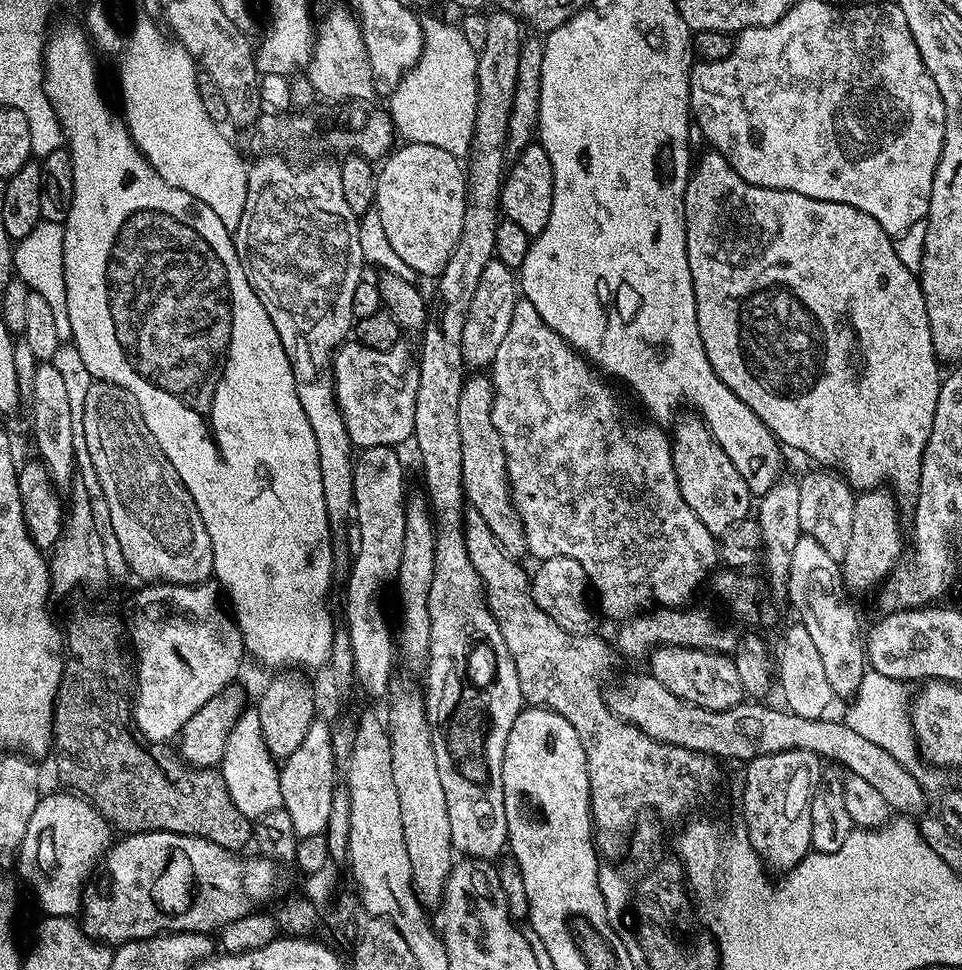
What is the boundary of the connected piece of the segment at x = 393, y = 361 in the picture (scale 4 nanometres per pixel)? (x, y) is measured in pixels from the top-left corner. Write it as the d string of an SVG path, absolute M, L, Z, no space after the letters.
M345 342L332 358L332 377L336 404L346 424L353 445L363 450L374 446L401 446L413 439L414 402L418 394L417 361L404 346L389 352L367 348L359 342Z

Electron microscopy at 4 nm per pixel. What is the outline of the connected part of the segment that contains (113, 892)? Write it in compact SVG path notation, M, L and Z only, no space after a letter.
M133 832L121 835L109 847L106 853L106 861L108 860L108 896L96 896L93 900L88 900L84 904L84 920L82 919L84 933L92 940L99 940L105 946L119 946L131 940L145 940L151 936L162 936L170 932L203 932L212 934L217 930L224 929L236 919L252 914L256 908L255 904L266 903L276 892L277 865L273 861L263 858L239 860L240 858L237 853L228 852L222 846L197 836L174 834L173 832Z

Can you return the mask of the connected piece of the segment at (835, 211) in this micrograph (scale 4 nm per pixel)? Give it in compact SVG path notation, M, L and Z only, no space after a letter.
M708 150L691 169L684 195L684 221L698 314L698 334L702 334L702 346L706 350L706 358L710 358L714 374L718 374L718 378L722 378L722 382L734 390L737 398L754 410L754 414L785 449L793 448L817 460L817 465L839 470L853 489L871 490L887 486L896 497L899 515L915 517L916 503L920 497L920 469L924 463L924 448L934 426L942 364L930 338L930 318L926 318L926 298L922 294L920 277L898 258L893 237L888 236L880 223L870 218L870 214L862 214L862 210L854 210L854 206L806 198L806 194L794 194L790 190L754 186L742 179L730 162L726 162L723 154L715 150Z

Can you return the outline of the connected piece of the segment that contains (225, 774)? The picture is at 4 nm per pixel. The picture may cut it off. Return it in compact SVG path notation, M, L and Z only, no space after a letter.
M243 711L230 730L218 771L230 794L230 802L234 802L234 806L238 806L238 810L242 810L248 820L257 820L262 818L262 814L270 814L270 810L281 807L280 768L270 750L266 750L266 738L262 738L262 722L258 722L256 711Z

